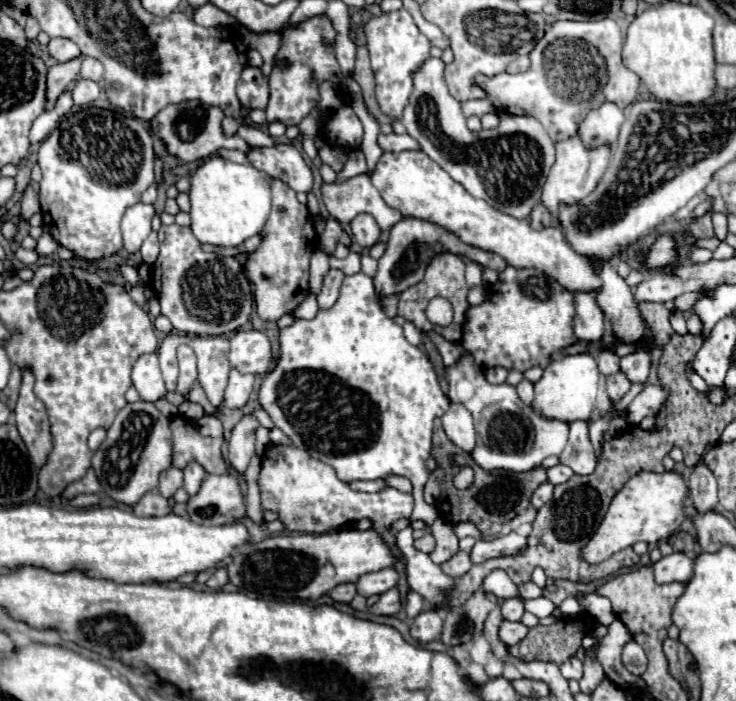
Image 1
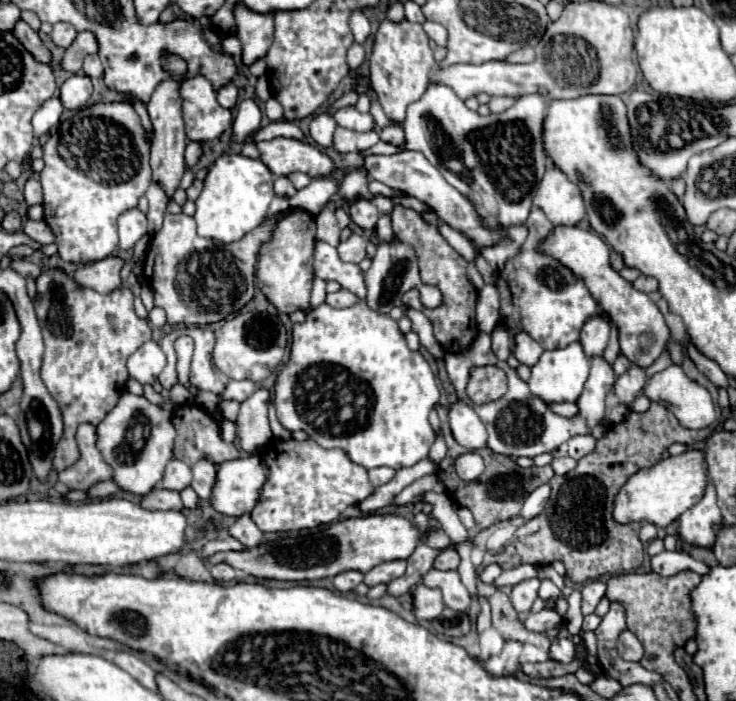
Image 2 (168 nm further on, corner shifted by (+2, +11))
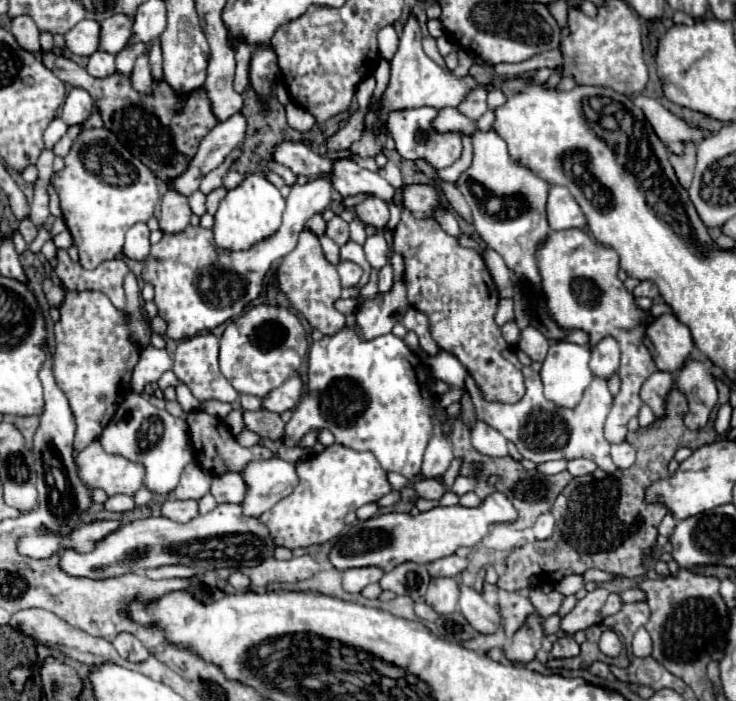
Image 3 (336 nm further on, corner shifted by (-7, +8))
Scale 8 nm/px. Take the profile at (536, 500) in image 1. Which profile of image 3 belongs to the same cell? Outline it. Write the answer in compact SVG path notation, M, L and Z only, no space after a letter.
M551 513L541 515L541 517L537 519L537 523L533 525L535 539L539 539L539 541L549 539L549 537L551 537L551 533L553 533L553 525L555 525L555 521L553 521L553 515L551 515Z

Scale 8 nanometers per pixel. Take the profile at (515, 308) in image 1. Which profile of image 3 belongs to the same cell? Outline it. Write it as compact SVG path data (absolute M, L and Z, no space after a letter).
M583 229L551 231L547 243L539 247L539 271L543 275L543 283L539 287L525 283L525 287L531 293L541 293L541 297L547 299L547 311L561 327L585 331L589 335L589 347L595 347L605 337L613 337L623 351L619 367L621 391L615 397L605 423L605 439L609 443L623 443L627 435L627 421L635 417L643 405L639 397L641 385L651 373L657 371L649 349L643 343L645 329L655 321L655 317L639 309L635 297L619 281L617 253L611 247L595 243Z

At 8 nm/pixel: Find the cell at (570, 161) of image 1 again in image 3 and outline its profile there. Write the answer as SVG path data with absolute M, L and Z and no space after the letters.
M551 187L549 189L549 199L547 199L547 221L553 231L563 231L563 229L583 229L585 227L585 215L581 207L575 203L573 195L567 191L567 187Z

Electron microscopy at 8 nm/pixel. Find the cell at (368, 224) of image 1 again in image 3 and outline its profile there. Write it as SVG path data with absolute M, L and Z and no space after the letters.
M369 197L363 203L359 203L355 207L355 213L363 223L375 225L377 229L383 229L389 221L389 205L377 197Z

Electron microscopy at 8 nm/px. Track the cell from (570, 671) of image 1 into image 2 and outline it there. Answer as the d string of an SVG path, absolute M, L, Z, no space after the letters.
M560 636L556 640L552 640L552 646L550 646L550 658L556 660L556 662L562 662L562 664L568 664L576 658L576 646L570 638L566 636Z

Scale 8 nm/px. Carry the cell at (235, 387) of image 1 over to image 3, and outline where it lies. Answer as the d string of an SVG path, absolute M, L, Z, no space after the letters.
M241 395L239 403L243 409L249 409L249 411L259 411L263 407L263 401L259 397L253 397L253 395Z

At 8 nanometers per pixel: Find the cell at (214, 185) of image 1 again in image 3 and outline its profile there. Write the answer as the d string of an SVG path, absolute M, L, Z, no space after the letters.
M245 175L245 181L227 193L215 213L215 243L221 249L229 251L243 251L253 247L259 241L269 239L281 227L281 215L285 211L285 199L281 197L279 189L269 183L263 175Z

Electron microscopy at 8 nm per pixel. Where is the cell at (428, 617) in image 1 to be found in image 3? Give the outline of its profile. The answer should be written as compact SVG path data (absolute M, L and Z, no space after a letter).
M437 577L431 579L425 601L439 613L447 615L457 611L459 601L459 579L457 577Z

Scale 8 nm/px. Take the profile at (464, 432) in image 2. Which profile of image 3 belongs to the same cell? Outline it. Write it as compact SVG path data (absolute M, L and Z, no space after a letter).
M477 421L471 429L471 443L473 447L489 457L507 457L507 439L499 435L493 427L487 427L483 421Z

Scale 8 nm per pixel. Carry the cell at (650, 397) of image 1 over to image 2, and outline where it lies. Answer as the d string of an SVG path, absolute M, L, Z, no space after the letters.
M672 364L672 366L668 366L666 370L654 374L654 376L646 382L642 394L644 394L648 400L652 400L652 402L662 402L662 404L666 404L666 406L676 414L676 418L680 420L680 424L682 424L684 428L706 428L706 426L710 426L710 424L714 422L714 418L716 418L716 416L714 416L714 404L712 404L710 392L708 392L704 386L700 386L700 384L692 382L690 378L686 378L686 374L682 372L682 368L676 366L676 364Z

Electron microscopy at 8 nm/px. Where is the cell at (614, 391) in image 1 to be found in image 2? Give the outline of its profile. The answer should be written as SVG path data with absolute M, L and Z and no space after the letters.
M632 364L632 366L622 374L622 376L618 376L618 378L616 378L614 392L616 392L616 396L620 398L620 402L622 402L622 404L632 404L632 402L634 402L634 398L642 392L644 382L646 382L644 370Z

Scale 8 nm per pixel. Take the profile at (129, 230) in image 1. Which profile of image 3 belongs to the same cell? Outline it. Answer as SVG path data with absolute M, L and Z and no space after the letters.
M137 223L125 235L123 255L135 261L145 261L149 255L149 229L145 223Z

